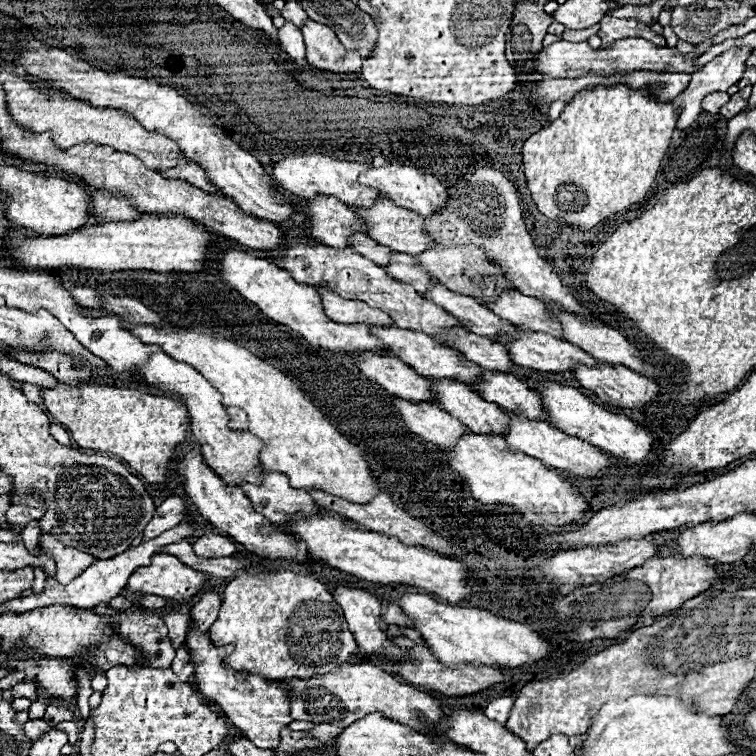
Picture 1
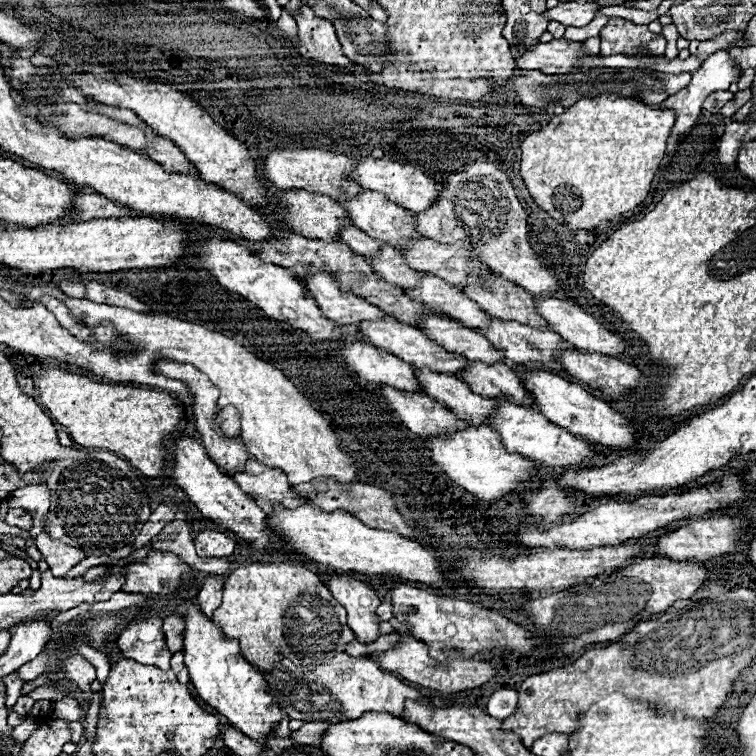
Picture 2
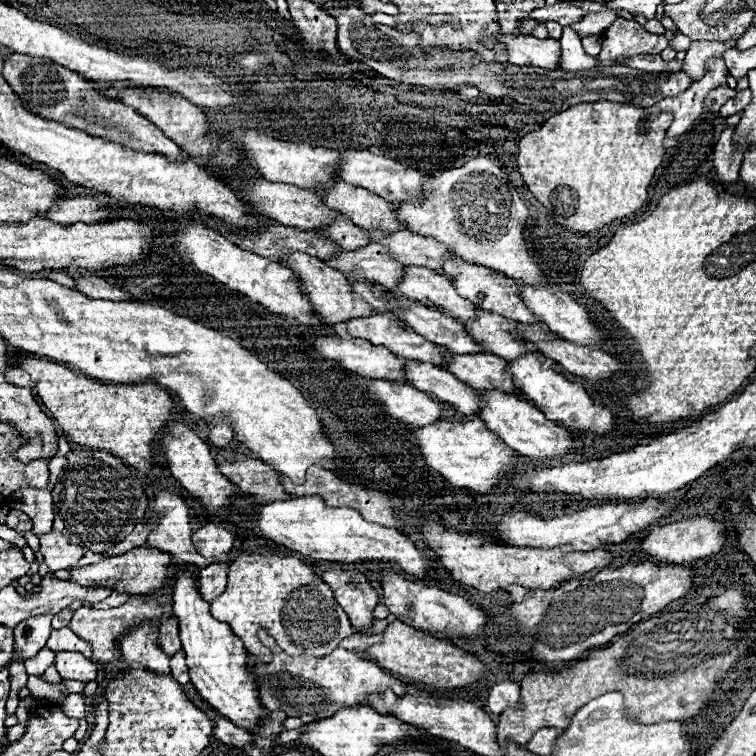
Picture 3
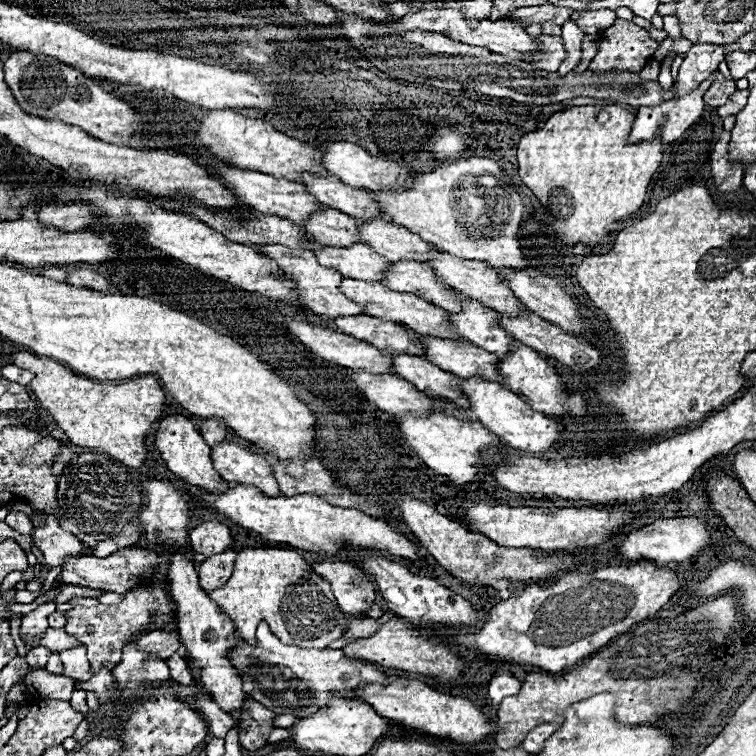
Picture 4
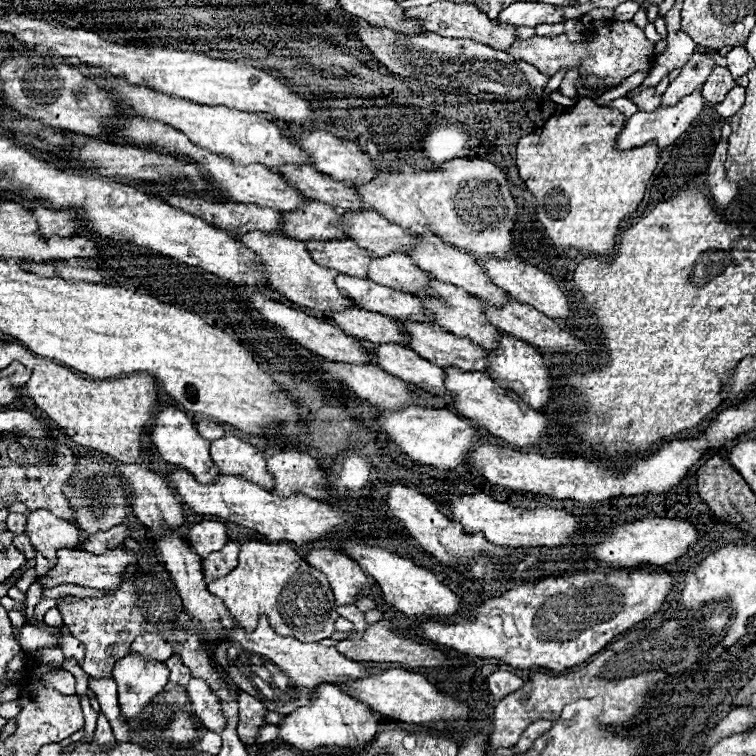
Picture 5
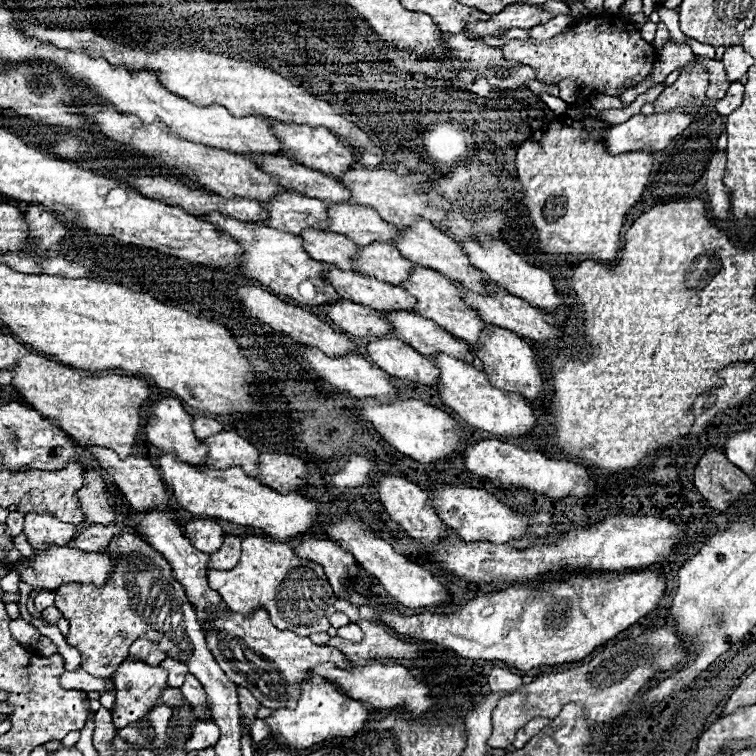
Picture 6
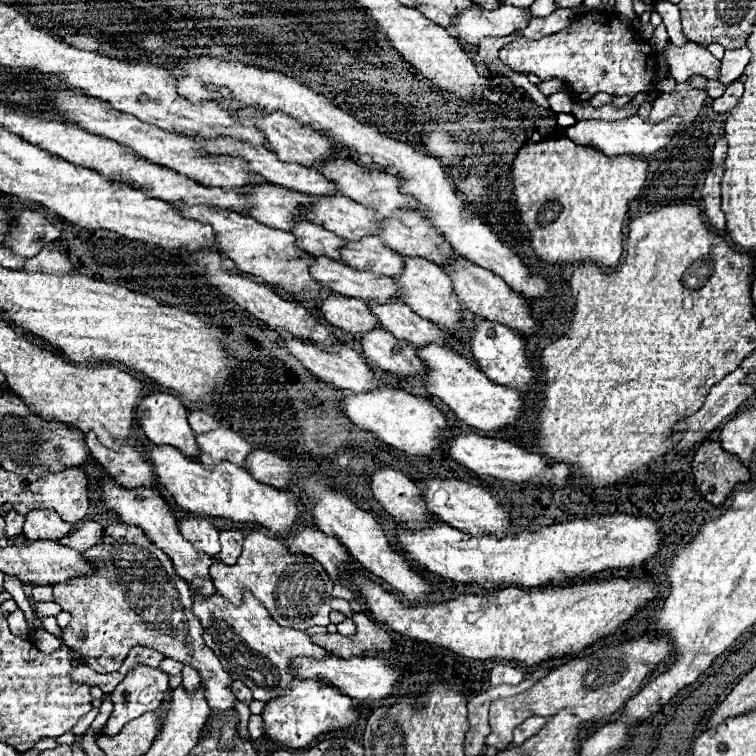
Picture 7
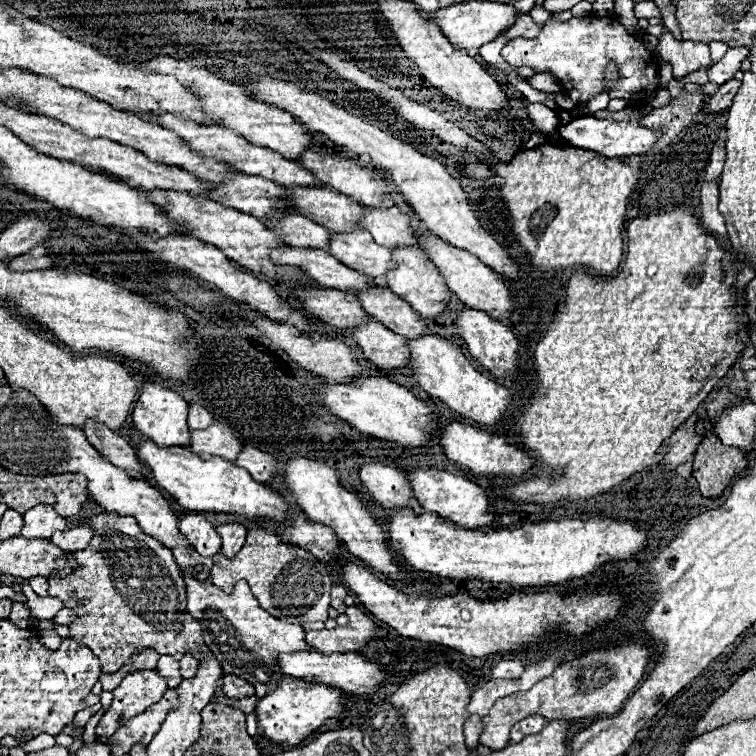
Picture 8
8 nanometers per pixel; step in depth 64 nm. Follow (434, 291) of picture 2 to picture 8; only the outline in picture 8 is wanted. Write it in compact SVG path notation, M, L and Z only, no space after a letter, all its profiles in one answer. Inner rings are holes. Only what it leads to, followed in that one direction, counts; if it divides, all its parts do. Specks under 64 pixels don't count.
M356 228L354 232L330 232L328 248L336 260L372 278L384 276L384 272L392 268L390 250L376 244L362 228Z

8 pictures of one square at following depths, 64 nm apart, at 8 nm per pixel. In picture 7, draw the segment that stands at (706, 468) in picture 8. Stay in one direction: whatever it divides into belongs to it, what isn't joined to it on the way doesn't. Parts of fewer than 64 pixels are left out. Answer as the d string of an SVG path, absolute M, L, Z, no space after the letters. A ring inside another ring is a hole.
M704 440L704 444L698 448L694 460L692 460L692 472L698 484L698 490L702 496L712 504L722 504L728 498L728 492L736 490L740 484L746 484L750 480L750 470L730 452L726 452L720 442Z

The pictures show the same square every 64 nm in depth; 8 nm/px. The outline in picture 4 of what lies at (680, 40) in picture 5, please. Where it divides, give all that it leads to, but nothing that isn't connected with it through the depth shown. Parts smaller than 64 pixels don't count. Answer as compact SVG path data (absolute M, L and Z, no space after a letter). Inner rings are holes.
M664 16L664 30L666 30L668 38L672 38L672 40L680 40L680 38L684 38L682 32L680 32L680 26L678 26L676 16Z

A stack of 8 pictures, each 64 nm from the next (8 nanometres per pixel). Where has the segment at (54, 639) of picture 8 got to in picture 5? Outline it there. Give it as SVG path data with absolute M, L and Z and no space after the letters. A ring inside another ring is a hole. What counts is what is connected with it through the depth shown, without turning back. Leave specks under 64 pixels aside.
M44 647L40 649L42 654L41 661L44 663L50 663L58 669L62 669L64 656L61 648L48 648Z

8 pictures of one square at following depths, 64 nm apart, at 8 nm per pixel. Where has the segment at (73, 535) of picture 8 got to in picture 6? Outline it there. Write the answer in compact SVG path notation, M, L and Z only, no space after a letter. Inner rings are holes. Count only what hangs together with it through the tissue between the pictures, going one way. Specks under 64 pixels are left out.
M88 526L82 534L78 534L76 538L72 538L68 542L70 548L80 548L82 552L100 552L102 548L106 548L108 540L112 540L112 536L116 536L116 532L120 532L118 526Z

